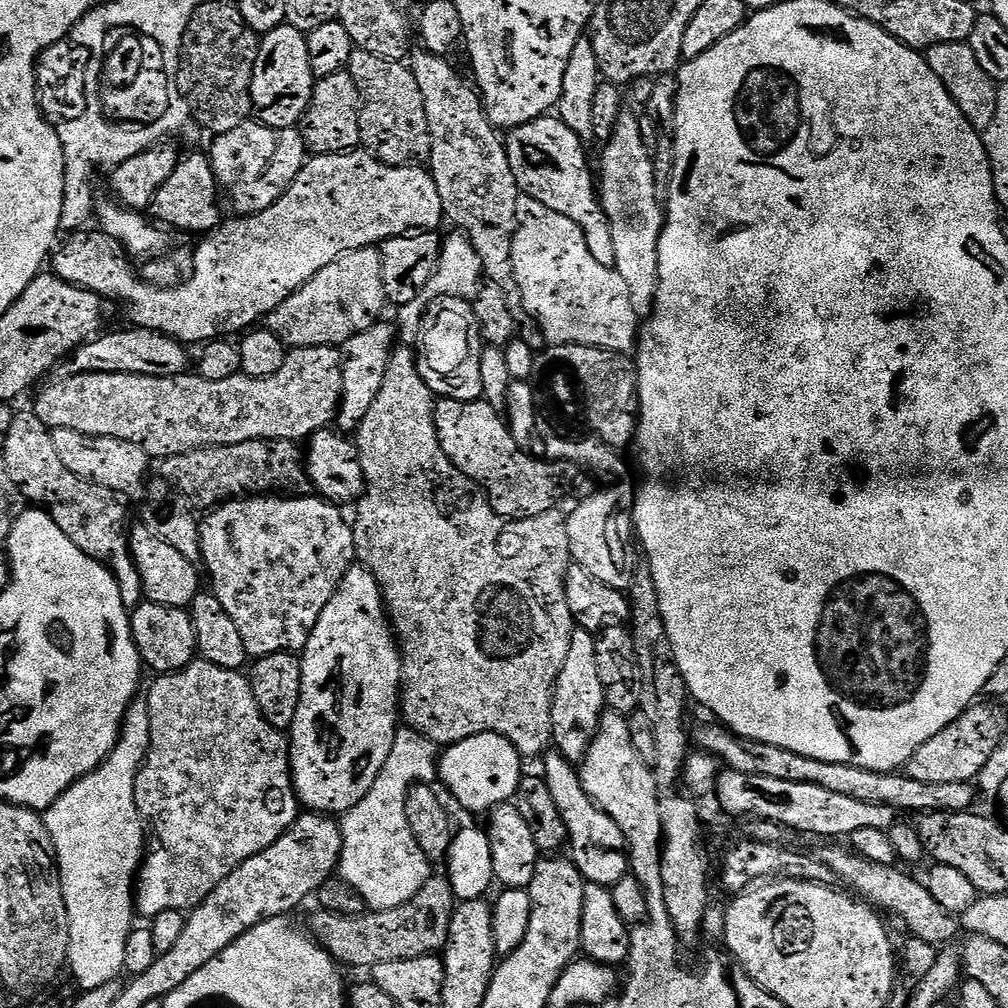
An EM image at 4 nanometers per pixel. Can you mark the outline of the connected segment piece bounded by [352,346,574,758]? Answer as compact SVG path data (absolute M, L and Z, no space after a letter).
M399 346L393 347L388 357L388 365L386 366L386 378L382 378L382 390L378 390L378 398L374 398L374 406L370 406L370 410L366 413L366 418L362 418L359 428L354 433L354 443L356 449L360 451L360 461L362 462L362 470L364 471L364 494L360 497L355 505L356 520L354 519L354 542L356 543L356 559L378 582L380 593L384 595L384 607L388 614L390 627L398 637L398 647L402 657L402 687L400 689L400 707L402 720L409 728L413 728L418 734L422 734L424 739L437 745L447 746L456 744L460 740L465 740L471 736L477 736L483 732L493 732L499 736L506 737L514 747L519 750L521 757L528 756L543 757L549 751L550 745L553 743L552 738L552 722L551 722L551 706L552 695L555 690L555 682L558 678L559 671L562 670L563 664L566 662L567 651L570 650L572 633L574 631L574 621L570 614L570 606L566 602L566 586L564 579L566 578L566 570L572 560L572 551L570 550L570 538L568 537L568 522L565 513L560 510L553 510L546 514L538 514L534 518L526 518L525 520L505 520L492 509L492 503L488 500L488 493L474 483L470 478L466 478L466 474L462 474L462 470L458 470L458 466L454 466L454 462L450 462L450 458L446 458L446 454L442 450L442 446L438 442L438 434L436 433L436 423L434 422L434 393L426 386L426 382L422 378L422 374L416 365L417 353L411 347Z

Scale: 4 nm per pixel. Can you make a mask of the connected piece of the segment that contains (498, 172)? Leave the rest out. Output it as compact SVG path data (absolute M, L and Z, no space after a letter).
M423 50L413 51L410 56L410 67L414 74L414 82L418 82L418 90L422 90L422 102L426 106L426 122L432 135L432 155L430 171L438 186L438 198L442 198L442 210L447 223L470 238L474 250L478 250L478 258L482 258L484 276L498 286L506 294L506 302L510 314L516 323L516 336L526 346L537 350L545 347L544 331L540 329L536 319L524 309L520 287L516 275L512 273L512 243L516 233L516 211L521 190L514 178L514 170L510 170L508 149L505 141L498 137L497 129L488 121L488 113L478 95L477 89L468 84L452 69L451 59L436 56Z

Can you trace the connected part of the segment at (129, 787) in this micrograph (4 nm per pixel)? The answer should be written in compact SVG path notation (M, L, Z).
M137 698L128 707L114 750L90 774L71 784L42 815L52 839L60 873L62 898L68 915L68 962L81 989L97 988L124 972L124 944L134 927L134 877L142 863L140 843L146 840L146 824L136 805L136 776L148 757L150 714L147 699Z

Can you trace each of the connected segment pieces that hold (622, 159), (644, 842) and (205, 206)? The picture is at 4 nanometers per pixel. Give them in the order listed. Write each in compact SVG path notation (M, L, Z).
M621 112L616 119L612 137L603 145L604 153L600 156L598 164L598 195L600 205L604 208L606 218L610 222L610 234L614 234L614 262L615 270L622 274L622 282L626 282L626 290L630 290L630 306L637 318L647 318L652 315L656 307L658 294L658 242L666 223L666 212L654 195L654 166L652 153L646 143L646 132L641 121L635 120L628 113Z
M605 711L578 771L589 798L624 831L631 875L641 885L656 886L660 884L660 853L664 835L658 814L660 791L656 788L655 771L635 749L632 733L627 715Z
M196 152L177 163L174 174L162 182L158 194L154 194L150 216L153 221L161 225L169 224L180 232L200 232L199 234L211 234L220 227L220 204L222 205L222 193L216 186L216 175L212 170L212 164L207 155Z

